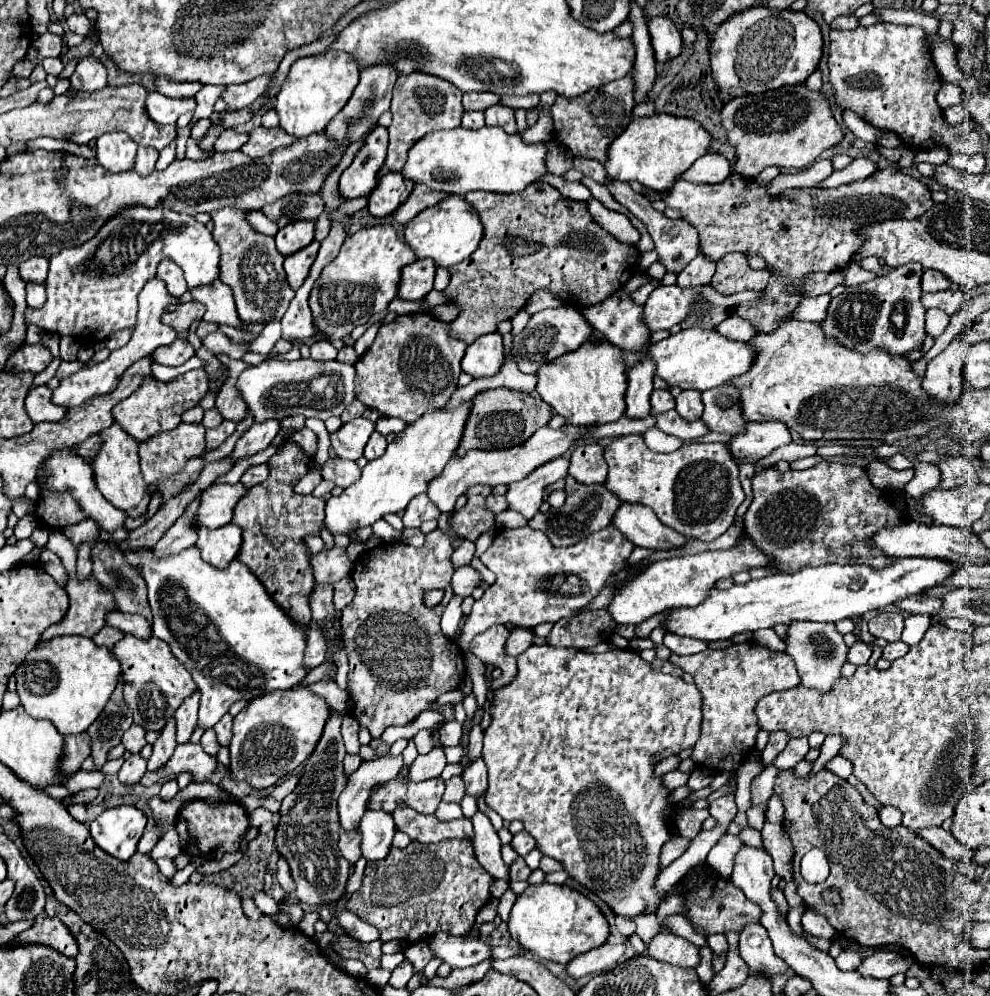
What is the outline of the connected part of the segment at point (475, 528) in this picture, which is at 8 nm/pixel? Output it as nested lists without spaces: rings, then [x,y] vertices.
[[[475,486],[467,490],[469,502],[461,510],[453,512],[453,530],[459,538],[469,538],[475,542],[479,534],[493,528],[495,514],[483,510],[483,500],[489,496],[489,492],[489,486]]]

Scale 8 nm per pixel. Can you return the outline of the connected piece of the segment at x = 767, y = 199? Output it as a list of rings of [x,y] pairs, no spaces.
[[[897,168],[877,170],[865,180],[831,190],[789,188],[779,196],[771,196],[767,186],[769,184],[759,184],[731,170],[719,184],[679,180],[663,199],[669,208],[675,206],[681,212],[683,220],[697,228],[705,258],[717,262],[727,252],[745,252],[765,258],[771,280],[761,298],[729,308],[731,314],[745,318],[759,332],[773,332],[781,324],[793,320],[791,316],[803,298],[801,282],[805,276],[813,272],[845,270],[865,242],[865,234],[861,232],[865,226],[897,218],[915,220],[933,206],[927,184]]]

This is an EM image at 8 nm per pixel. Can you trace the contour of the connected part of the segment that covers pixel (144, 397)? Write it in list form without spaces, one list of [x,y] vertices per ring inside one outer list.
[[[203,368],[189,370],[183,376],[169,380],[169,382],[161,382],[153,376],[147,376],[141,382],[139,390],[135,390],[129,398],[125,398],[113,408],[113,418],[115,422],[119,422],[119,426],[125,432],[129,432],[133,438],[143,442],[161,430],[175,428],[181,422],[181,412],[197,406],[199,400],[205,396],[207,388],[209,388],[209,382],[207,382],[207,374]]]

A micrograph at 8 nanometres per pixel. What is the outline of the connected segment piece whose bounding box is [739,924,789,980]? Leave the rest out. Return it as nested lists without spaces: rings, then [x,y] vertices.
[[[749,924],[741,932],[739,954],[749,966],[749,976],[767,976],[773,980],[777,974],[785,974],[789,970],[789,966],[773,954],[769,934],[761,924]]]

